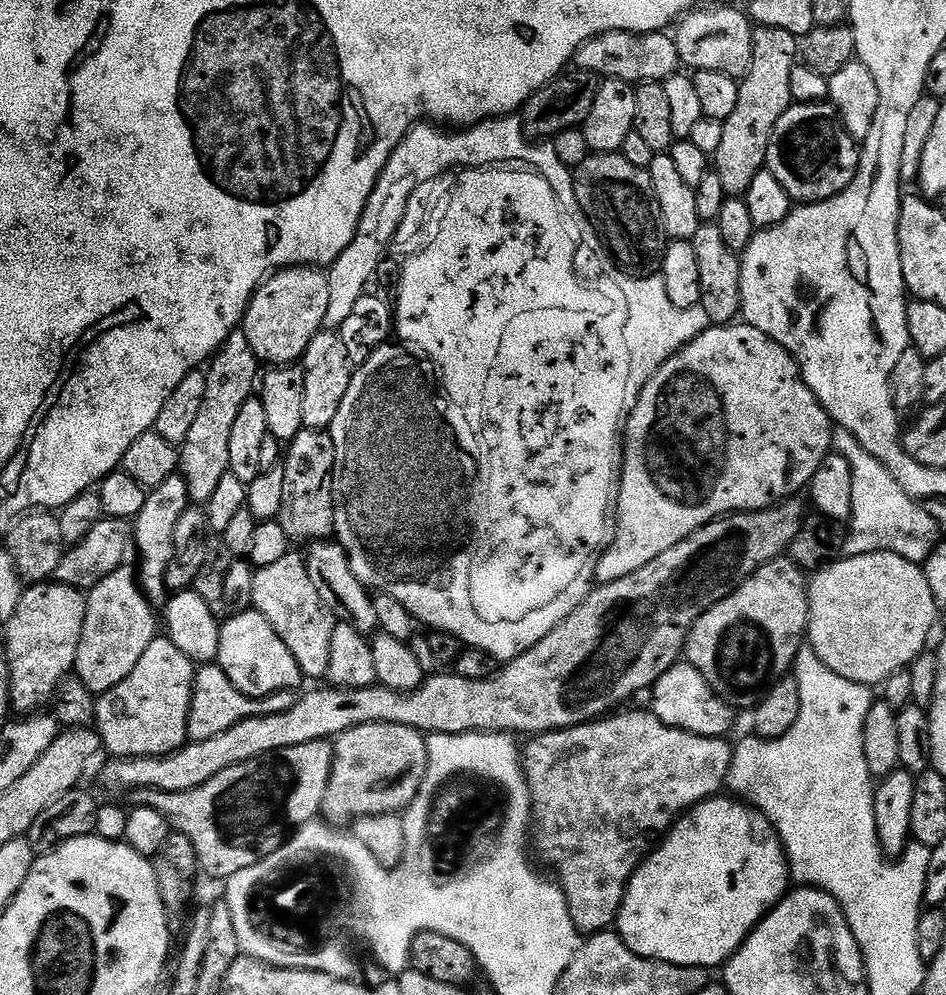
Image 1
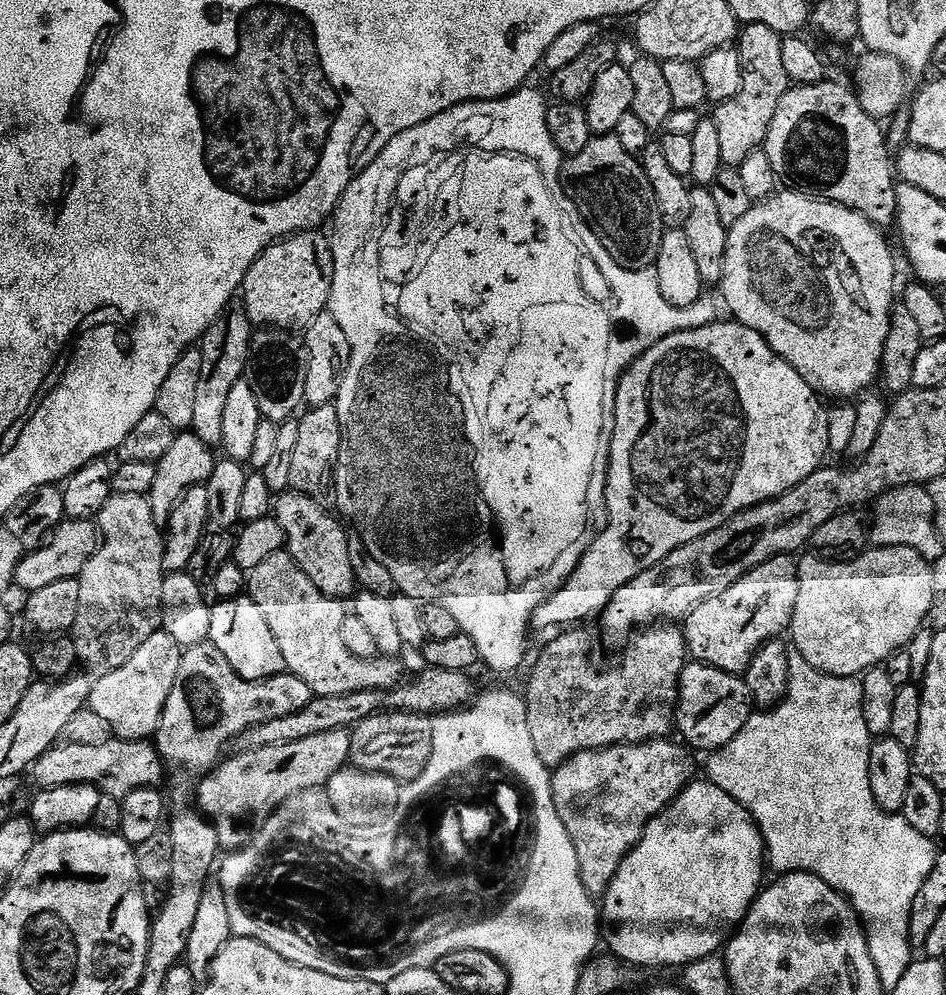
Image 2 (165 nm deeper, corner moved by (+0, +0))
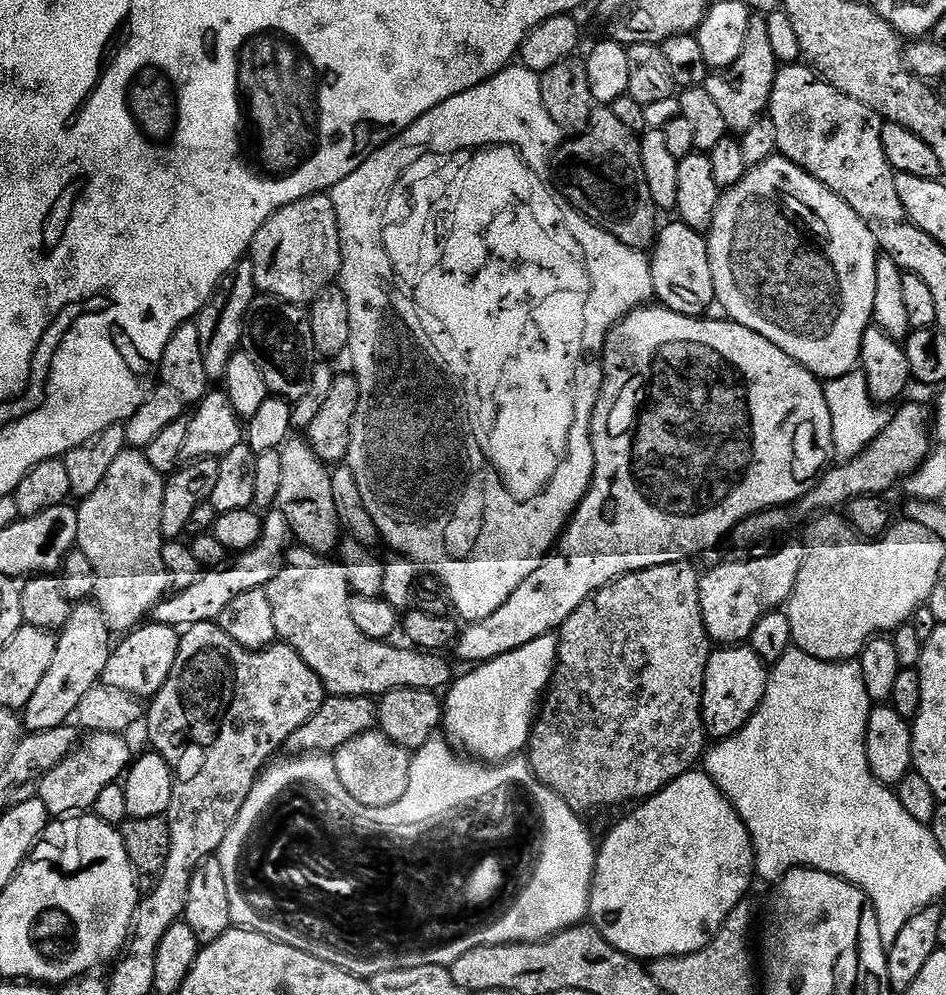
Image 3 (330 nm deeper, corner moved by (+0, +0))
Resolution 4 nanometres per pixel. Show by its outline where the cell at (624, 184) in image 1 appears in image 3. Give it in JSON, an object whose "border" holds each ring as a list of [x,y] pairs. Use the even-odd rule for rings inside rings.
{"border":[[[600,106],[593,111],[592,123],[586,131],[567,142],[557,147],[550,165],[551,179],[552,176],[556,179],[555,191],[584,219],[592,221],[595,227],[618,238],[618,242],[637,250],[651,249],[655,245],[658,231],[658,209],[654,206],[654,198],[650,198],[650,186],[646,186],[639,139],[619,121],[618,114],[611,107]]]}

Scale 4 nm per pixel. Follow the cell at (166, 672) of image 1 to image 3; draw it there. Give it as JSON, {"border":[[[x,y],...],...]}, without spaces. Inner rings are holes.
{"border":[[[141,623],[121,639],[124,641],[120,645],[117,643],[113,647],[112,656],[106,662],[103,683],[135,698],[155,696],[174,666],[174,658],[180,649],[180,637],[181,633],[171,624]]]}

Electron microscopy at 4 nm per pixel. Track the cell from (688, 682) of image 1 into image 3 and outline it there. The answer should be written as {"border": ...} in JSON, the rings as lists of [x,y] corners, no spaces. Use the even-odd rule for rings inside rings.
{"border":[[[720,646],[713,651],[706,662],[700,707],[704,731],[713,741],[728,740],[746,726],[766,694],[768,674],[769,669],[761,663],[751,646]]]}

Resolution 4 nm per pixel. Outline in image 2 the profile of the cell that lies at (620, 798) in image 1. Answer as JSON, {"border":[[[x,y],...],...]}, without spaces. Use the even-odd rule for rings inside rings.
{"border":[[[665,738],[648,740],[644,744],[615,744],[613,748],[601,748],[595,752],[579,752],[552,772],[552,804],[574,842],[582,882],[593,898],[606,895],[614,874],[618,874],[624,859],[636,849],[646,825],[692,783],[693,753],[683,743],[672,742]]]}

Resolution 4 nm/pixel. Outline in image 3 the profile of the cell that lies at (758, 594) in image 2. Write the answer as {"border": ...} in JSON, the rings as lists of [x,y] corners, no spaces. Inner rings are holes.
{"border":[[[780,548],[769,556],[720,564],[700,577],[700,609],[708,638],[716,646],[740,646],[751,641],[754,626],[766,614],[783,609],[792,598],[800,556],[792,548]]]}

